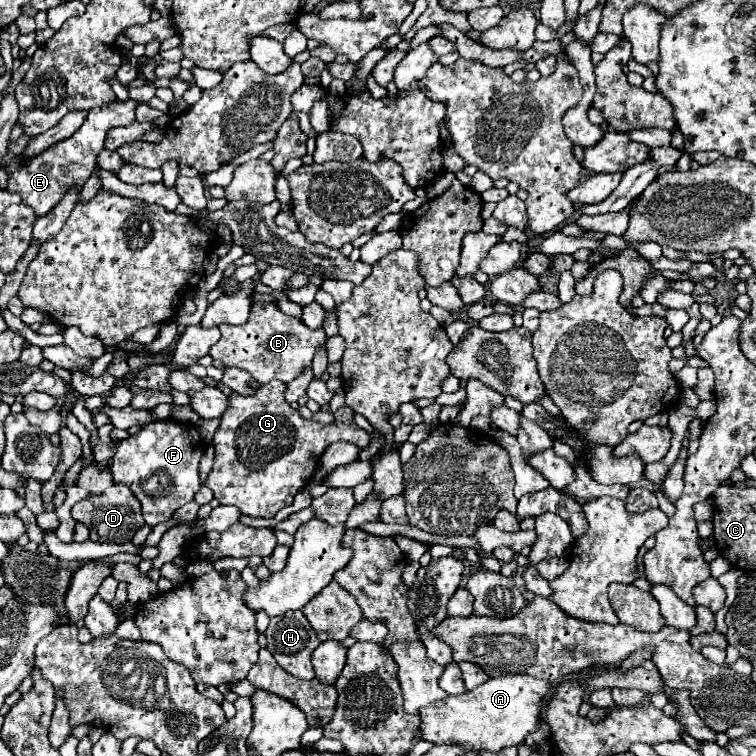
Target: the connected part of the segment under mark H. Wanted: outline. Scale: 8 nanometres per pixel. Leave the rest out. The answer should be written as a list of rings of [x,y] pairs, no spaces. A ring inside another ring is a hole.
[[[301,609],[289,611],[281,617],[273,617],[265,631],[267,649],[273,653],[277,663],[299,679],[313,679],[311,653],[321,643],[313,633],[305,613]]]

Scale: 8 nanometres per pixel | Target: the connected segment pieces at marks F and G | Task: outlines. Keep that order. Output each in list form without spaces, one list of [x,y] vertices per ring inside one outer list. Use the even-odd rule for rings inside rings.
[[[175,419],[153,421],[145,425],[139,433],[119,443],[117,453],[111,459],[113,481],[127,485],[141,503],[145,523],[157,525],[169,521],[171,515],[185,503],[193,501],[193,495],[201,489],[201,477],[199,477],[201,457],[203,457],[203,443],[199,431],[193,425],[179,423]],[[157,485],[165,487],[161,497],[153,497]]]
[[[269,381],[261,389],[257,389],[255,395],[241,397],[231,395],[229,397],[229,409],[221,417],[221,425],[213,437],[215,445],[215,465],[211,473],[205,479],[205,485],[213,491],[215,499],[221,505],[235,505],[243,515],[249,517],[273,517],[279,509],[293,503],[293,497],[297,491],[301,491],[307,483],[307,479],[313,475],[311,469],[317,467],[323,449],[333,441],[351,441],[359,449],[367,447],[369,435],[359,429],[357,425],[321,425],[315,421],[305,421],[299,411],[295,411],[285,399],[283,399],[285,383],[283,381]]]

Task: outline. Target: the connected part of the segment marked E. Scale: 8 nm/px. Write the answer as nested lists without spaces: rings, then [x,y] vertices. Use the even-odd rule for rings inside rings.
[[[117,99],[111,105],[91,109],[85,117],[85,123],[79,127],[79,131],[73,137],[63,139],[53,147],[49,147],[47,151],[43,151],[41,155],[29,159],[21,171],[15,171],[9,177],[7,189],[19,193],[21,199],[37,213],[37,217],[43,217],[57,205],[57,201],[61,201],[61,197],[65,197],[65,193],[69,193],[69,189],[81,187],[91,177],[91,173],[97,167],[97,157],[103,151],[107,131],[113,127],[131,125],[135,121],[135,107],[137,101],[133,99],[129,101]]]

